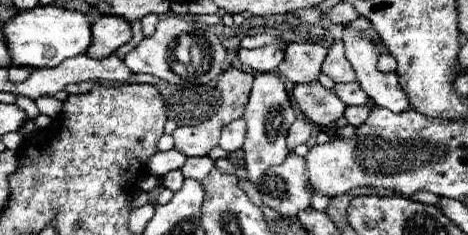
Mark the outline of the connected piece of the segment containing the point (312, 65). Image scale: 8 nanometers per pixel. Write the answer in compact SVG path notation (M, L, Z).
M289 43L277 73L291 83L309 83L311 79L317 79L327 51L329 49L319 43Z

